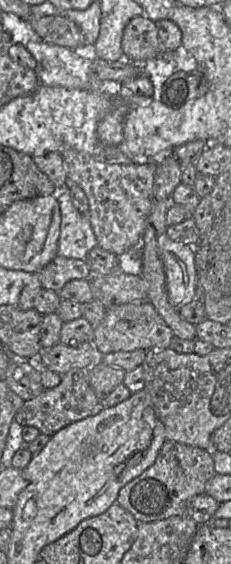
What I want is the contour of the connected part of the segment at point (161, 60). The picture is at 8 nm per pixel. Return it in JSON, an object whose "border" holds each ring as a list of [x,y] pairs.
{"border":[[[180,47],[175,51],[161,53],[158,57],[147,60],[142,63],[142,69],[153,84],[154,93],[152,99],[160,102],[162,86],[168,78],[176,72],[191,72],[195,70],[196,61]]]}

